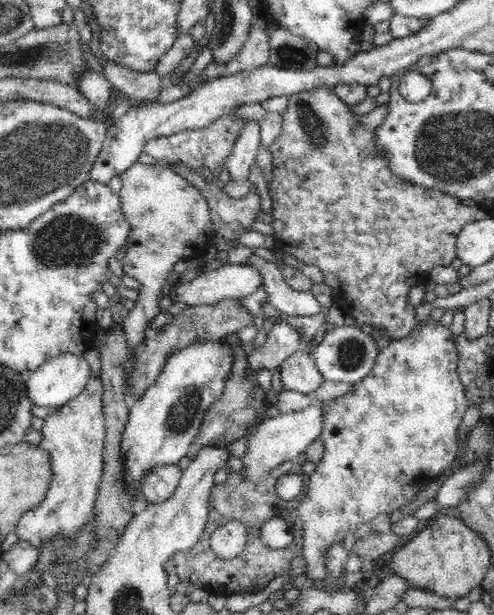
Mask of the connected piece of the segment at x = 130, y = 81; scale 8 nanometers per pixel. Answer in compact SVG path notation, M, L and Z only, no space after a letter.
M95 50L103 67L103 75L113 89L123 92L135 102L155 100L163 92L163 79L156 71L137 72L102 56Z

